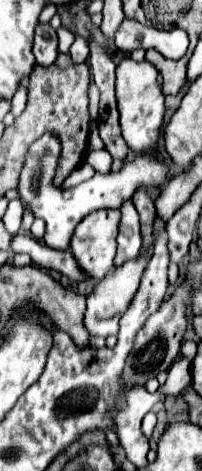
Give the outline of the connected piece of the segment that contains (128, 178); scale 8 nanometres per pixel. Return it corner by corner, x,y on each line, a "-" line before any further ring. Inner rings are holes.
47,132
41,138
37,138
29,146
23,170
19,174
19,186
17,186
19,200
23,202
23,206
29,206
33,216
39,216
45,220
45,224
47,224
45,244
49,248
55,248
55,250
67,250
69,248
69,240
73,236
75,226
87,214
107,208
120,209
123,201
132,198
137,186
149,186
149,190
157,190
157,186
161,186
161,182
165,182
167,174
169,174
169,164
165,160
157,162
155,158
149,158
149,156
137,156
133,162
127,162
121,168
121,172
117,172
117,174
95,172
95,176
91,180
87,180
75,188
61,190
61,188
53,186
53,176
57,170
60,152
61,144
55,132
-
41,150
45,150
45,174
41,174
41,186
37,188
37,194
33,194
33,190
29,190
29,182
33,180
33,166
37,166
37,154
41,154

